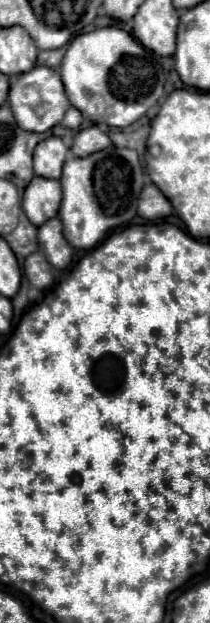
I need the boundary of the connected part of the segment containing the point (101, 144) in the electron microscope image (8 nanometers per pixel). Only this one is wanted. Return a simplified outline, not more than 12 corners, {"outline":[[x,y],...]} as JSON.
{"outline":[[88,126],[74,138],[72,154],[88,156],[112,142],[104,128]]}

